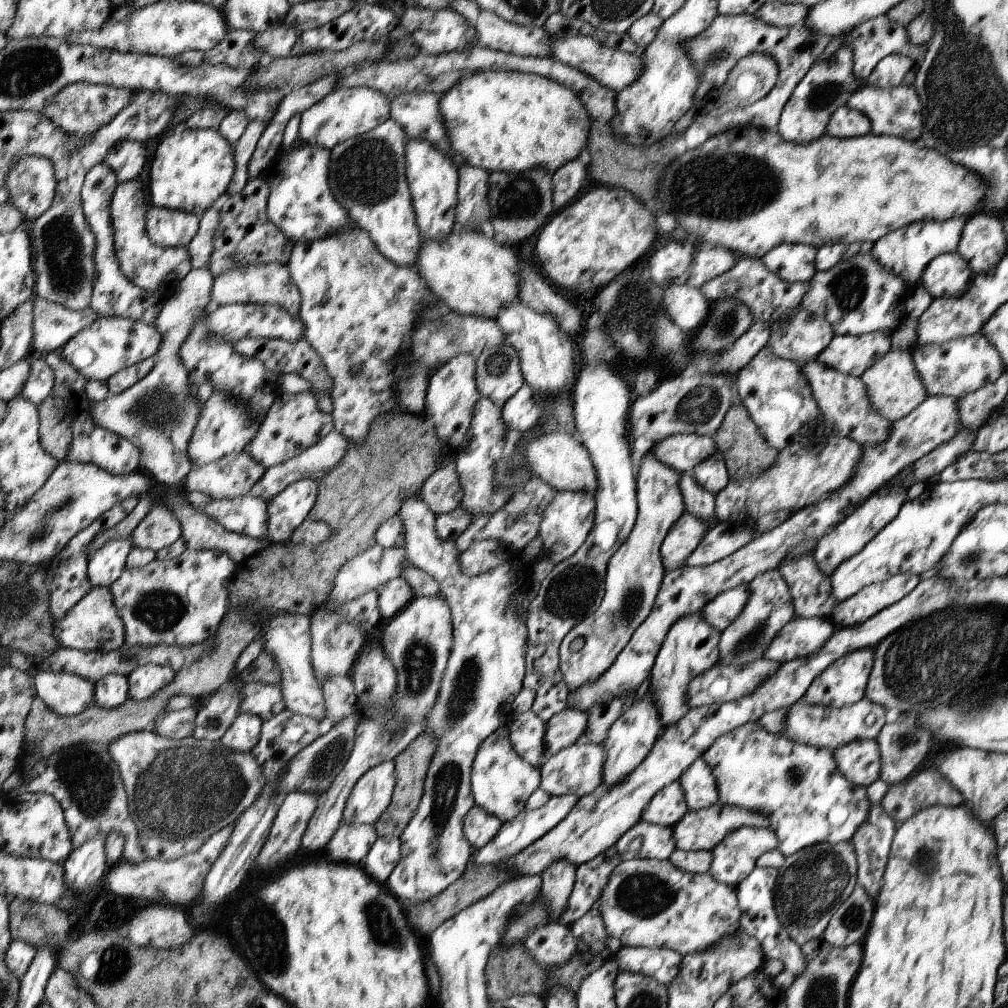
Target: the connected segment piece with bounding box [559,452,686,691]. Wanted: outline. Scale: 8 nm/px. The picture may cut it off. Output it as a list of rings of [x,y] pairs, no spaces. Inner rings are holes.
[[[647,452],[641,460],[637,477],[637,519],[633,529],[614,553],[607,566],[605,576],[605,595],[601,600],[598,610],[589,617],[580,621],[562,639],[559,646],[559,670],[570,691],[576,690],[583,684],[595,681],[605,670],[608,670],[616,657],[628,644],[634,631],[647,619],[654,606],[658,591],[660,590],[665,566],[661,557],[661,544],[668,534],[675,520],[684,512],[685,504],[680,492],[678,481],[680,473],[673,468],[658,462],[650,452]]]

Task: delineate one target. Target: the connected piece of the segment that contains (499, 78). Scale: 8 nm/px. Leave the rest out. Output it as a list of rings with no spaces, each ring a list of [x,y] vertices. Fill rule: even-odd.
[[[486,71],[459,80],[447,93],[440,96],[440,110],[451,142],[453,154],[464,164],[494,170],[558,170],[566,162],[580,156],[588,146],[588,122],[593,119],[586,112],[581,98],[558,81],[520,71]]]

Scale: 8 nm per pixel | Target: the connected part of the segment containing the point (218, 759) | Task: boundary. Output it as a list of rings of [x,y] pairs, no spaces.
[[[150,730],[136,731],[118,737],[109,746],[109,753],[118,765],[128,799],[129,813],[137,824],[142,839],[148,834],[176,834],[176,839],[187,836],[211,836],[220,833],[226,826],[238,822],[246,809],[262,794],[267,784],[263,766],[251,753],[239,753],[226,749],[220,741],[197,739],[169,739]]]

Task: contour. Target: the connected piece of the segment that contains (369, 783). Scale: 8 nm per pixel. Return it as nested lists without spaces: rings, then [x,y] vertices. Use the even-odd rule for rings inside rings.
[[[394,761],[373,766],[349,794],[344,805],[342,824],[374,824],[388,808],[395,784]]]

